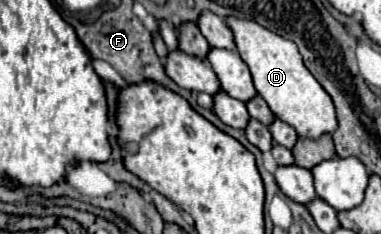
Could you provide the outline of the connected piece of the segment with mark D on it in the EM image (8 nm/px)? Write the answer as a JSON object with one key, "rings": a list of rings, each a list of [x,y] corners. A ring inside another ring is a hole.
{"rings":[[[224,19],[234,33],[236,49],[242,61],[250,67],[258,95],[270,105],[274,115],[284,123],[292,125],[300,137],[318,139],[324,133],[334,133],[338,129],[336,109],[330,95],[314,79],[314,75],[304,67],[302,55],[294,41],[266,31],[258,23],[244,19]]]}

